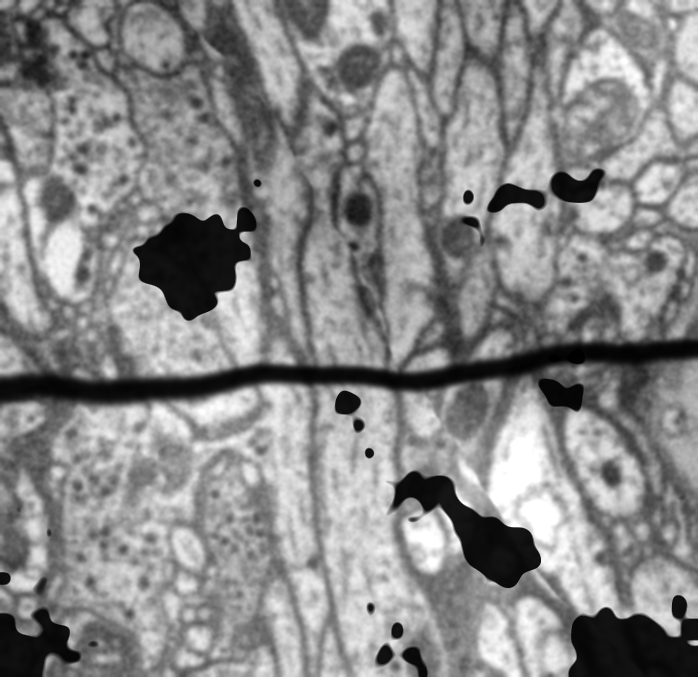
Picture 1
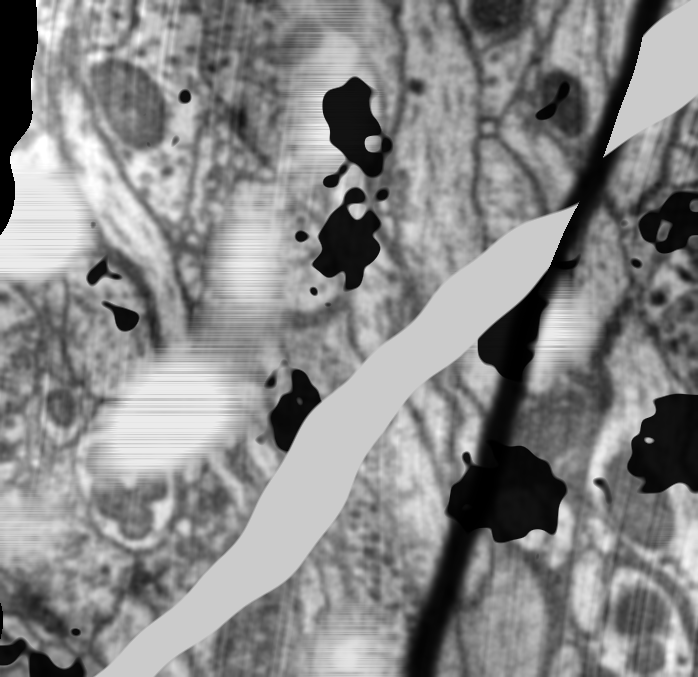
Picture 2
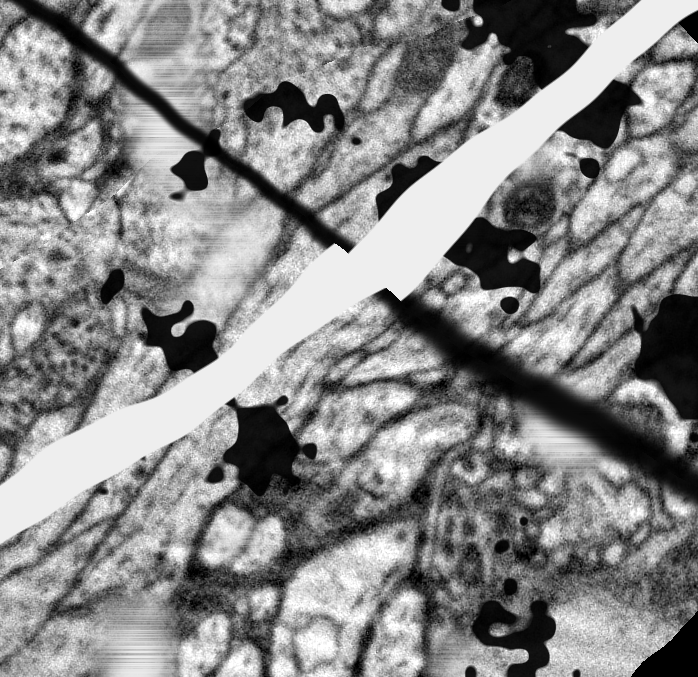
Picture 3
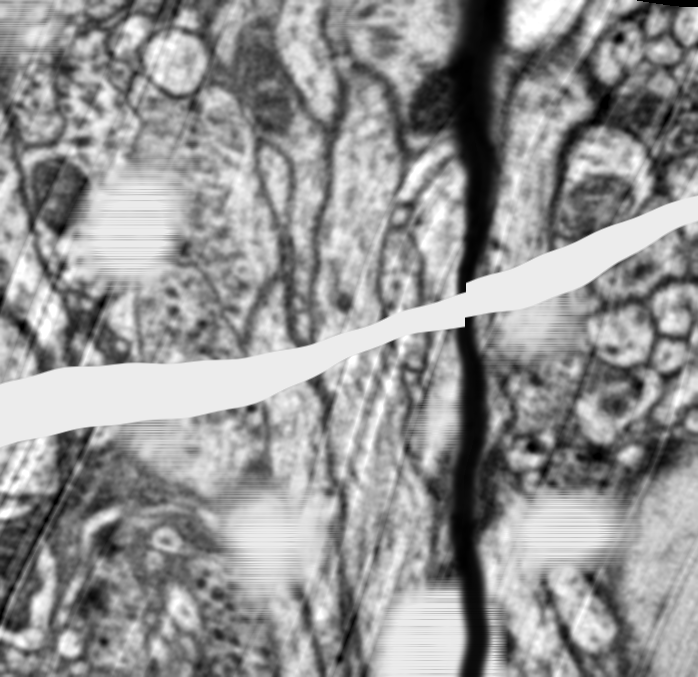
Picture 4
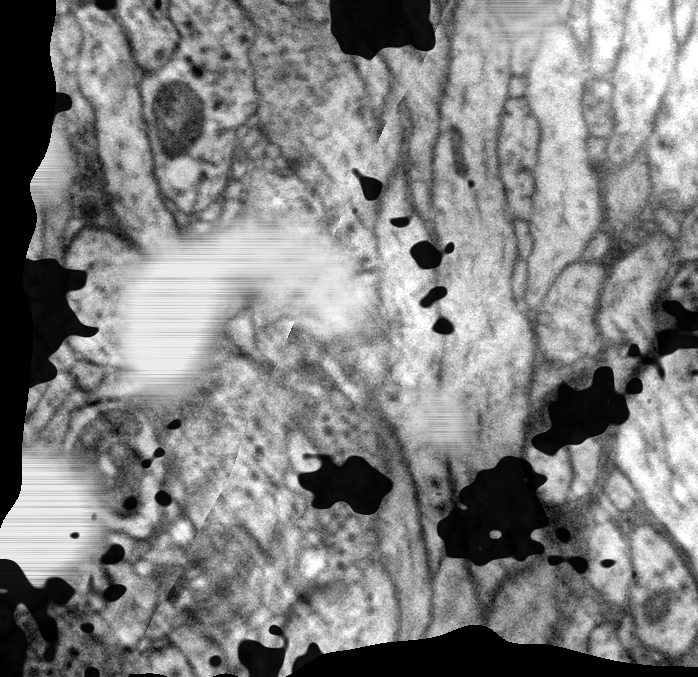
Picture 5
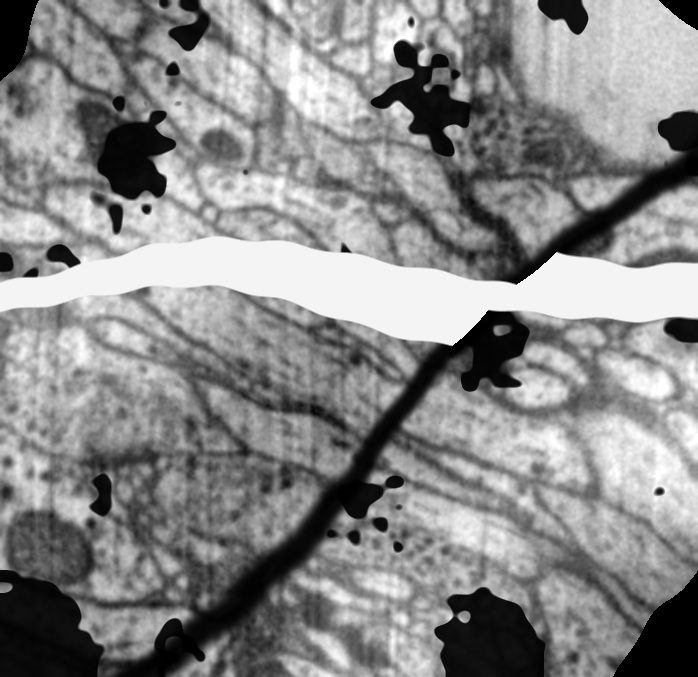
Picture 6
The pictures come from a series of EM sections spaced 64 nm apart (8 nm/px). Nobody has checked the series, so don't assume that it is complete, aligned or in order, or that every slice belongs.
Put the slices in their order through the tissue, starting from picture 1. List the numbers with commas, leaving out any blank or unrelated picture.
1, 3, 5, 4, 6, 2

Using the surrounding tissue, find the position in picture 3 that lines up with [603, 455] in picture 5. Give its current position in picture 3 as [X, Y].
[280, 560]

